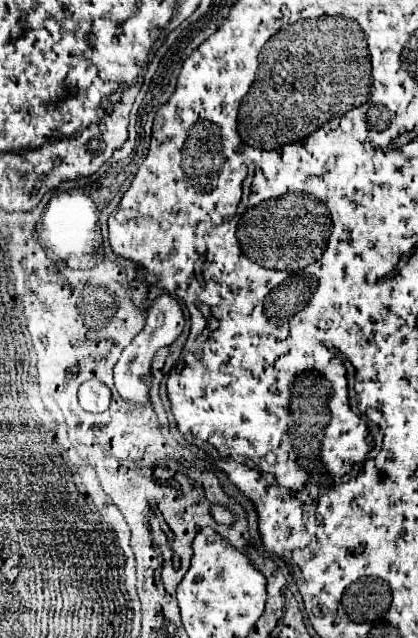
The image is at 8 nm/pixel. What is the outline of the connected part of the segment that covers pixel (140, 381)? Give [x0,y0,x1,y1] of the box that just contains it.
[115,295,185,407]

